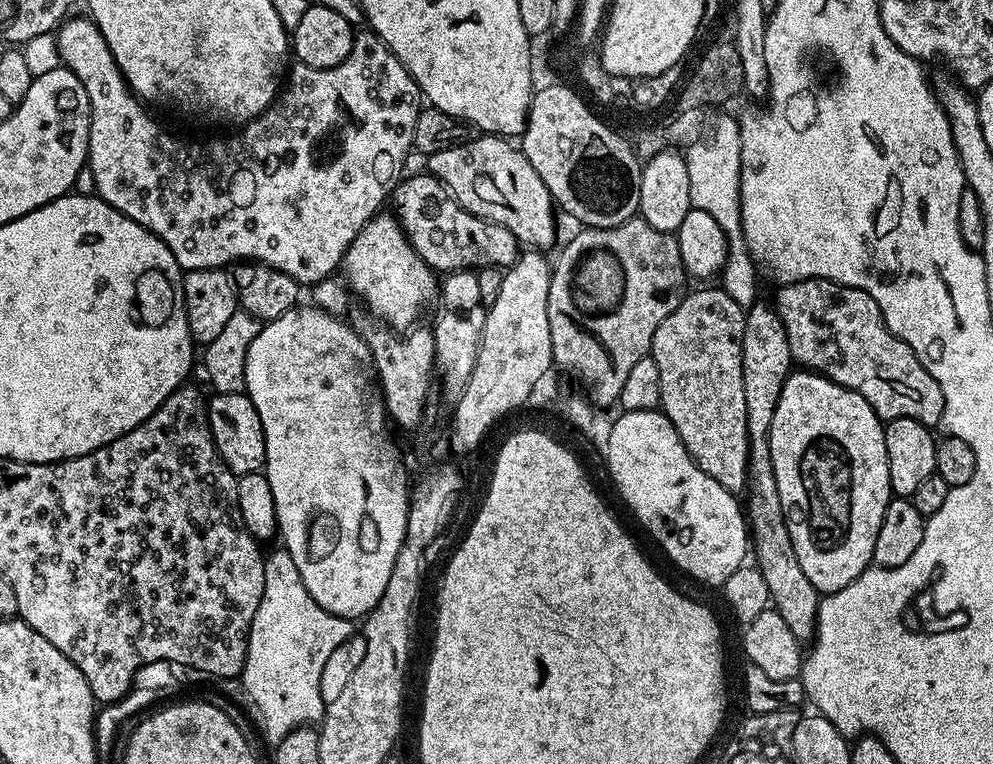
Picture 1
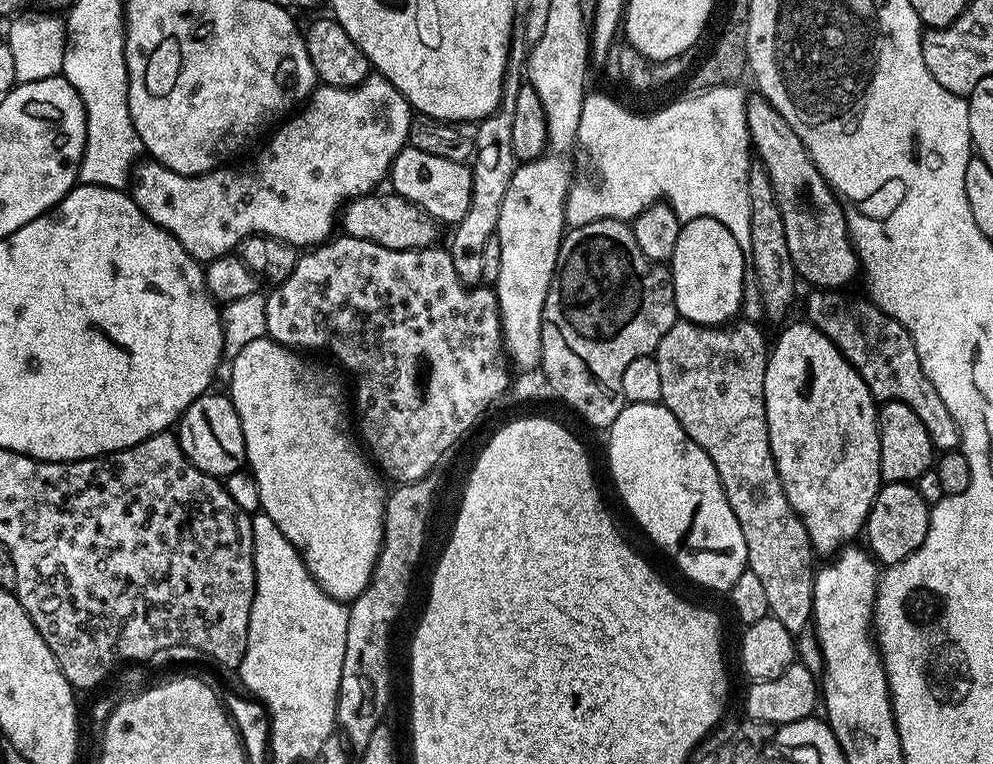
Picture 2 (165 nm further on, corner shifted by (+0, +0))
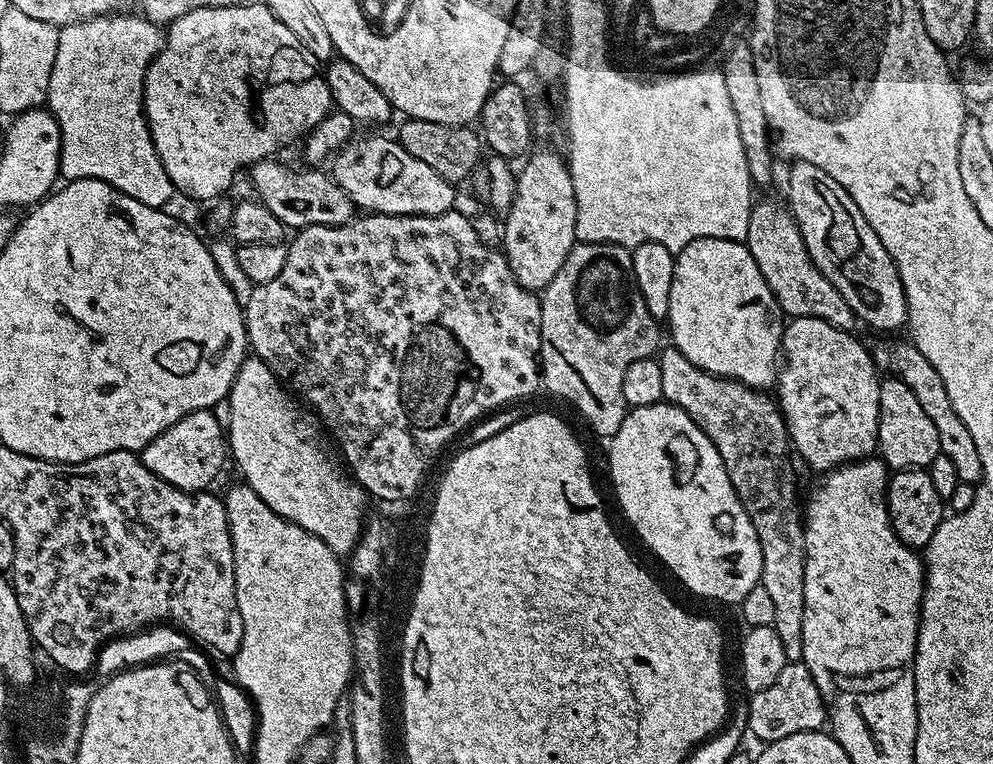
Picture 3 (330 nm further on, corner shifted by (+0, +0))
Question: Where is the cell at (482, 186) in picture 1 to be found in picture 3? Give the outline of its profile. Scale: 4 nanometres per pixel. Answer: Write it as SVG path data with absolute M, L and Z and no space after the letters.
M368 136L358 140L345 144L336 153L330 175L346 194L350 194L359 209L382 216L437 216L453 211L457 185L442 178L442 174L426 166L426 162L414 158L414 154L406 154L399 139Z

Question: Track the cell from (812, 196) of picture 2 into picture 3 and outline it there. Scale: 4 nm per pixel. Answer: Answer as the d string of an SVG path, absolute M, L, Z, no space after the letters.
M811 159L800 160L788 172L788 200L786 207L792 211L794 222L802 234L802 242L806 242L808 257L818 266L818 270L846 298L846 306L856 316L861 325L869 324L876 334L896 334L908 322L908 303L902 286L902 278L898 274L896 264L890 258L886 246L874 234L870 222L862 218L862 210L850 198L850 194L824 168L820 168Z

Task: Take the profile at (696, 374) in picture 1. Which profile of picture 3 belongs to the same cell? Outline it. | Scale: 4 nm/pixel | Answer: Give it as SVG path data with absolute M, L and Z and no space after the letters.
M675 346L666 348L658 356L662 366L664 400L682 409L699 426L702 434L706 434L706 438L714 442L718 454L722 454L726 474L730 474L730 482L750 522L754 522L754 530L762 546L760 585L768 591L774 605L772 629L778 634L778 638L782 638L785 661L799 661L802 657L802 614L806 610L804 522L802 504L796 501L796 472L792 469L793 457L790 455L788 428L784 425L784 416L780 412L779 403L767 391L748 388L738 380L727 380L725 376L715 376L694 366L694 362L690 362L690 358L686 358Z

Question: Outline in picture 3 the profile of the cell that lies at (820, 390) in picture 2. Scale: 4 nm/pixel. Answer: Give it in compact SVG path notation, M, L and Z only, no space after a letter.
M798 316L789 319L784 326L782 367L778 372L774 392L778 397L780 412L784 416L784 425L788 428L788 438L795 455L800 455L810 467L817 468L820 474L827 474L833 468L871 457L878 448L876 435L880 417L878 394L881 377L876 365L872 363L871 351L865 345L863 348L856 338L853 333L838 330L818 318Z

